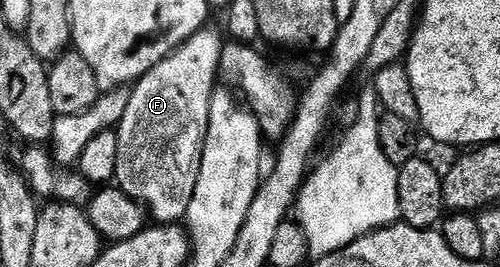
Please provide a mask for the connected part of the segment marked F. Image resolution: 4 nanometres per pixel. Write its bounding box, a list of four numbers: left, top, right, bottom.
[114,29,225,225]

